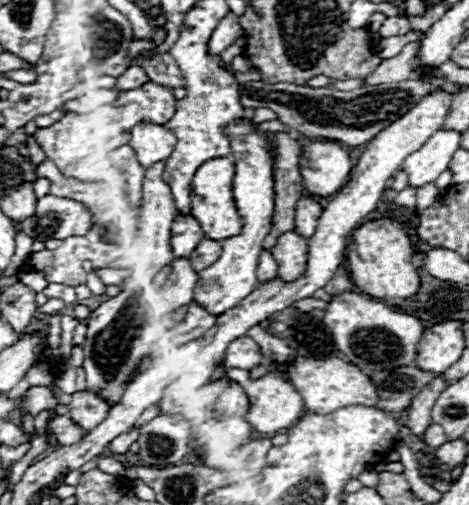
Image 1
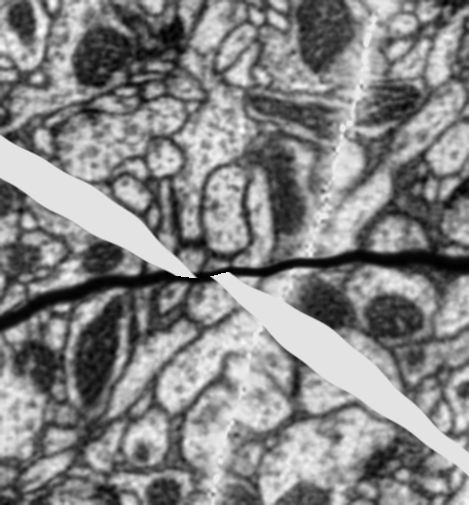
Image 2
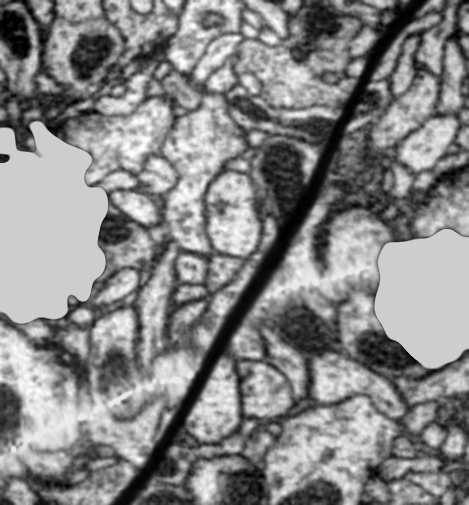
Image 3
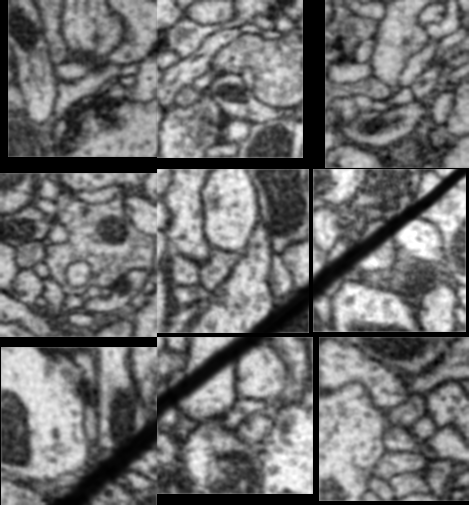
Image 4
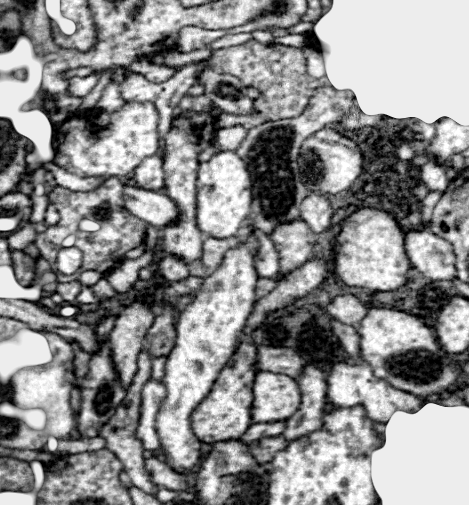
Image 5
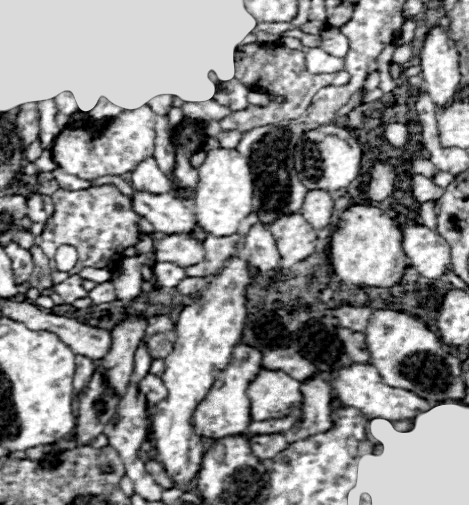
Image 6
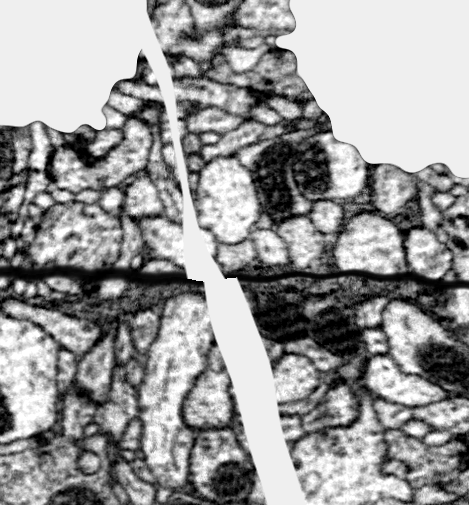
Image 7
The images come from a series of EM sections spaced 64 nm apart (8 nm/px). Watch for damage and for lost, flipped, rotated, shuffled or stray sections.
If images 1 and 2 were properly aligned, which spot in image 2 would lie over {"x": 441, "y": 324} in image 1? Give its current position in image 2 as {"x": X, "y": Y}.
{"x": 453, "y": 287}

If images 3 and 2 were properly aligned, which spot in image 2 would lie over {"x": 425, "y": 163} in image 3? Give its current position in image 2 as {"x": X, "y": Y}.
{"x": 457, "y": 159}

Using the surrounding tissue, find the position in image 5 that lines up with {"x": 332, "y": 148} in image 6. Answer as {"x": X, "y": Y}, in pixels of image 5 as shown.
{"x": 332, "y": 148}

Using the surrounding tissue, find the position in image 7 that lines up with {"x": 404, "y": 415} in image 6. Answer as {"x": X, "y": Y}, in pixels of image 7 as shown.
{"x": 418, "y": 400}

